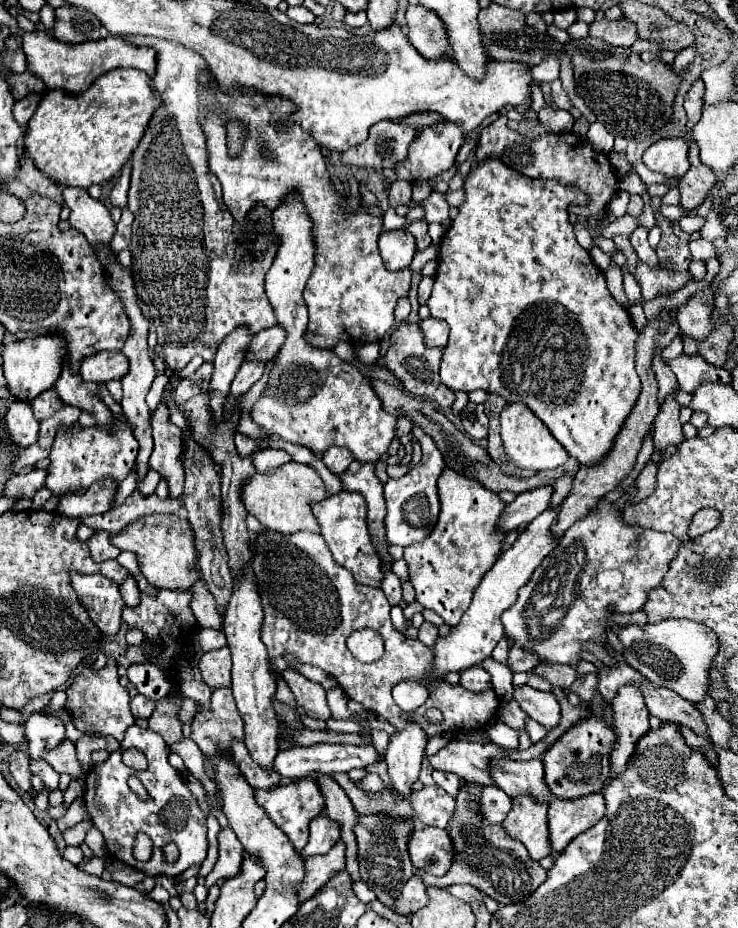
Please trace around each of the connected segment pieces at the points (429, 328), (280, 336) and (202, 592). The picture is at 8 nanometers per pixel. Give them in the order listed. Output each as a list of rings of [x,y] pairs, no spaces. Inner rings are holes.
[[[428,317],[420,321],[420,331],[424,335],[426,347],[440,347],[444,349],[448,343],[448,325],[436,317]]]
[[[270,327],[270,329],[264,329],[262,333],[254,335],[248,349],[246,349],[246,359],[248,361],[258,361],[258,363],[268,363],[280,349],[282,341],[284,341],[284,333],[282,329],[276,327]]]
[[[198,579],[192,587],[192,611],[198,619],[200,627],[212,627],[218,629],[218,613],[214,613],[214,605],[210,605],[210,591],[206,589],[206,585],[202,585],[202,579]]]

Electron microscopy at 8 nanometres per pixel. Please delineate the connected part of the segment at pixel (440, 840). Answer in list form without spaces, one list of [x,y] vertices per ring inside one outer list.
[[[422,827],[410,835],[408,843],[410,859],[414,867],[424,869],[426,873],[442,877],[454,863],[452,839],[446,829]]]

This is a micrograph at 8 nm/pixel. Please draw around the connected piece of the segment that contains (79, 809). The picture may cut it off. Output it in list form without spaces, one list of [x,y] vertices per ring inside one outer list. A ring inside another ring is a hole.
[[[77,798],[71,805],[70,810],[60,819],[56,820],[61,832],[71,828],[84,820],[88,819],[88,813],[83,798]],[[85,807],[85,810],[84,810]]]

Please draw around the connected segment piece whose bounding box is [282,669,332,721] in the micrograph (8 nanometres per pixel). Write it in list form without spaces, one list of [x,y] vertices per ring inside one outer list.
[[[288,669],[282,673],[284,681],[288,683],[288,687],[292,689],[294,697],[296,697],[296,703],[314,719],[322,719],[322,721],[328,721],[332,717],[332,711],[326,703],[326,691],[322,685],[302,677],[300,673]]]

